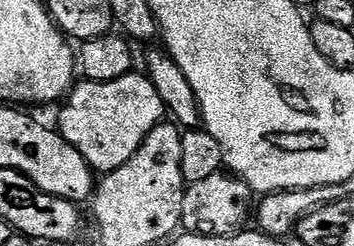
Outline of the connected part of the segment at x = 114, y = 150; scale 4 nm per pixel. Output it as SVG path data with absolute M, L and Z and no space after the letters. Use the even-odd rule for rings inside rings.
M130 72L127 76L110 82L78 81L70 89L61 108L61 115L58 116L57 122L55 121L56 129L65 137L67 144L74 146L79 156L87 160L89 167L102 175L109 174L115 168L127 164L127 160L135 156L145 137L167 114L163 100L159 100L159 92L155 92L155 84L151 84L149 77L141 72Z

